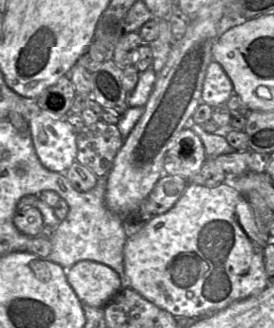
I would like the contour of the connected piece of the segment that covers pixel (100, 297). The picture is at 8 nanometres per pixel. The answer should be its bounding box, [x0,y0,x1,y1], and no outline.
[66,260,122,308]

